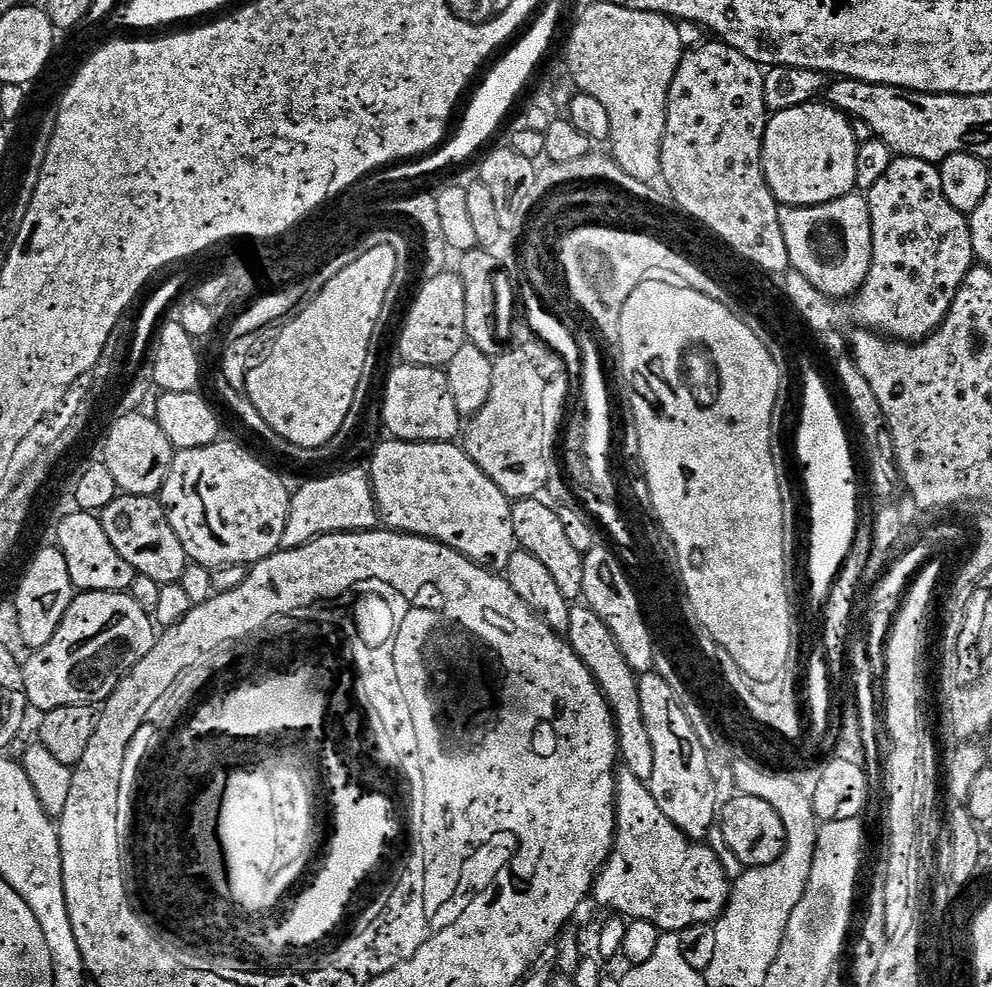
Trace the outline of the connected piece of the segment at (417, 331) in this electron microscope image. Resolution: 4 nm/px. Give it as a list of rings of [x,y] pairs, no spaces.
[[[445,270],[429,277],[404,320],[399,359],[406,364],[439,368],[447,366],[466,342],[466,290],[455,271]]]

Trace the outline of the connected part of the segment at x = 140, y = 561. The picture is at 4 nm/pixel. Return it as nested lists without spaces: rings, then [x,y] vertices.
[[[120,494],[98,515],[102,530],[106,530],[106,538],[110,538],[114,550],[118,550],[118,554],[122,554],[122,558],[126,558],[126,562],[130,562],[139,575],[154,578],[154,582],[161,585],[179,584],[190,561],[156,496]]]

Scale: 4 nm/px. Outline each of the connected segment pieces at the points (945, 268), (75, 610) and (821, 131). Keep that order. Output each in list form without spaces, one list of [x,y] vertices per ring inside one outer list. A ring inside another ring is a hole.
[[[896,156],[891,162],[890,167],[886,169],[886,174],[882,174],[879,182],[874,182],[872,189],[866,193],[866,199],[870,206],[870,222],[872,223],[872,265],[868,271],[868,278],[861,286],[856,305],[852,308],[852,314],[863,329],[875,330],[885,337],[901,342],[919,342],[925,336],[931,336],[939,328],[940,323],[946,318],[966,274],[974,267],[976,252],[972,248],[972,226],[969,217],[963,212],[954,210],[950,206],[945,192],[942,191],[942,178],[940,177],[939,167],[922,158],[910,158],[909,156]]]
[[[80,592],[73,595],[72,605],[66,610],[54,638],[50,638],[46,646],[35,649],[28,661],[23,661],[24,689],[29,705],[37,708],[40,714],[62,706],[103,705],[110,694],[114,694],[121,675],[150,654],[157,635],[153,617],[144,612],[128,592]]]
[[[827,102],[794,106],[775,113],[764,135],[764,173],[781,205],[809,208],[853,195],[856,188],[857,143],[853,121]]]

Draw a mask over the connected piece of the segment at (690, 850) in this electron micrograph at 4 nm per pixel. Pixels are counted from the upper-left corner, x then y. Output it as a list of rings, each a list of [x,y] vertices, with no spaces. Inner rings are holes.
[[[626,770],[621,771],[616,778],[616,843],[612,845],[612,855],[608,857],[608,861],[600,869],[596,877],[596,882],[593,884],[590,893],[591,899],[593,901],[596,899],[604,908],[612,908],[608,910],[622,917],[650,922],[654,926],[658,926],[661,933],[664,934],[678,934],[695,924],[712,924],[720,919],[724,908],[728,905],[730,876],[728,880],[727,874],[724,873],[723,862],[716,857],[715,850],[707,848],[706,845],[707,843],[704,842],[694,842],[691,836],[686,835],[682,830],[678,830],[678,826],[674,826],[674,822],[670,822],[670,818],[666,818],[666,814],[662,814],[651,787],[645,781],[634,778],[634,774],[630,774]]]

